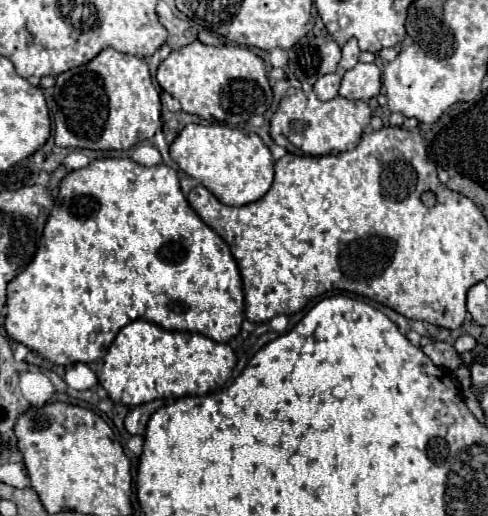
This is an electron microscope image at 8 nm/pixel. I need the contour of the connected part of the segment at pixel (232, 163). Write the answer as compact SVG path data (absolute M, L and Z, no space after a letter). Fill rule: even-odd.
M186 125L170 145L178 167L202 183L224 205L248 205L266 195L274 179L274 157L264 141L246 129L228 125Z

